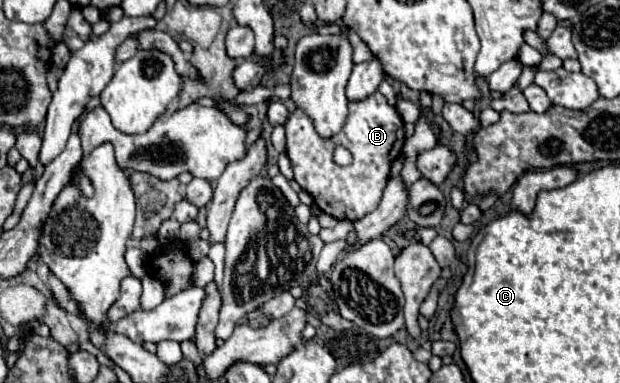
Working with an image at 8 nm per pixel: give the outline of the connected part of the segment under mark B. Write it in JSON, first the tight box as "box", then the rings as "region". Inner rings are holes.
{"box":[285,92,405,220],"region":[[[373,92],[363,100],[349,102],[345,126],[331,138],[317,134],[313,120],[301,108],[289,116],[285,132],[287,156],[291,160],[297,184],[313,196],[321,212],[337,220],[359,220],[377,208],[391,172],[391,164],[401,156],[405,142],[403,120],[397,108],[391,106],[381,92]],[[337,146],[343,146],[353,154],[353,162],[349,166],[339,166],[333,162],[333,150]]]}

